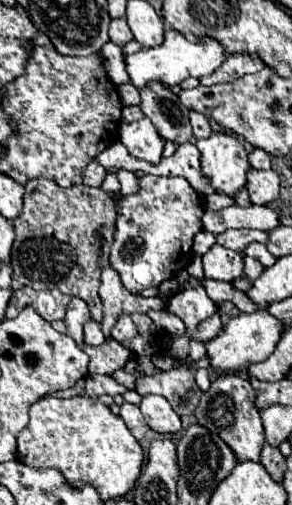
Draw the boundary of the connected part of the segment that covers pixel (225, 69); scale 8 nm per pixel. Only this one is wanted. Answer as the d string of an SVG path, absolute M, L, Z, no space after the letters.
M228 55L226 61L210 75L202 77L202 85L218 85L218 83L230 83L246 73L256 73L264 69L262 59L254 59L254 55Z

